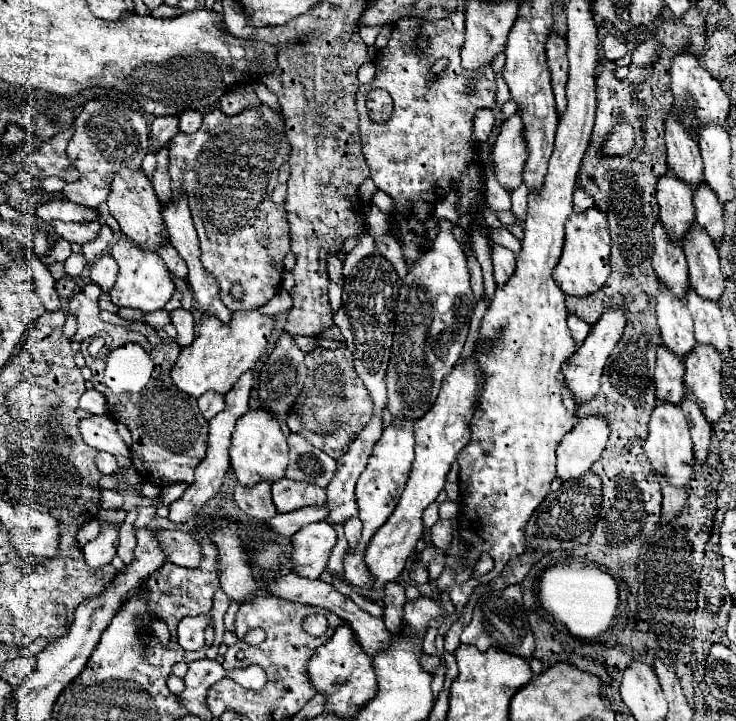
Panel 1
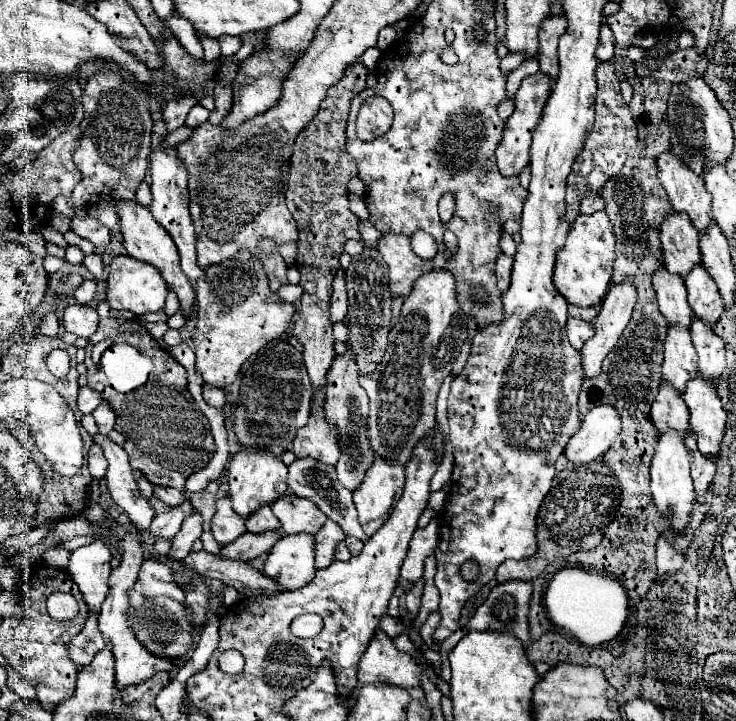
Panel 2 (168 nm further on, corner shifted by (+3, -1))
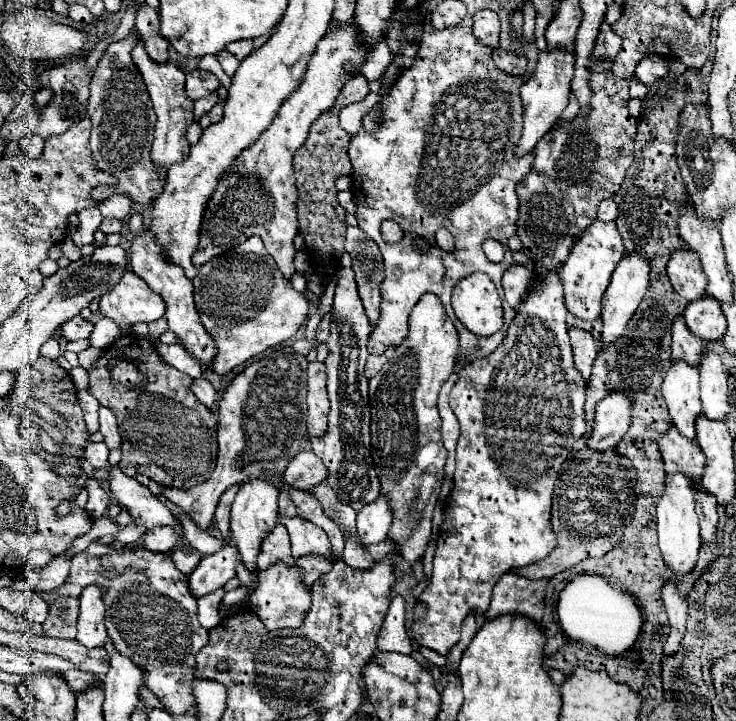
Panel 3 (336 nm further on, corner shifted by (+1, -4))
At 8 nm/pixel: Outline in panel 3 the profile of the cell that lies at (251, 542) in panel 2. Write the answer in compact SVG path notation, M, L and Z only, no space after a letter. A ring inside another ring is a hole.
M234 542L224 544L222 550L204 556L196 570L188 576L188 586L196 598L222 588L230 578L236 576L236 564L240 562L240 550Z

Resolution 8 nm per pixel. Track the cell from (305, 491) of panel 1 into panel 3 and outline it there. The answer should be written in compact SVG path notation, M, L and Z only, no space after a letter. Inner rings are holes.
M280 516L278 518L280 524L284 524L288 528L290 540L292 540L292 556L300 558L304 554L324 554L324 556L332 556L330 552L330 540L326 536L326 532L312 524L310 520L304 520L300 516Z

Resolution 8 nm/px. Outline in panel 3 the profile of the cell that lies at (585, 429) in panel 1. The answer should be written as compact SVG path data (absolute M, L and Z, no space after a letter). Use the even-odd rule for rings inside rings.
M612 392L596 406L592 434L586 448L594 452L614 450L630 426L630 402L622 392Z

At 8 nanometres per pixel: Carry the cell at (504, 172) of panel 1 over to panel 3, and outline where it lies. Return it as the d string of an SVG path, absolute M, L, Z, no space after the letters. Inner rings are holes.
M544 50L540 52L540 58L538 58L538 64L532 72L532 76L522 84L520 88L520 96L522 96L522 104L524 104L524 130L522 130L522 136L518 140L518 146L516 146L516 158L522 158L524 154L532 152L536 142L552 128L554 120L562 114L562 110L568 106L568 86L570 86L570 80L572 80L572 52L568 54L560 54L560 50Z

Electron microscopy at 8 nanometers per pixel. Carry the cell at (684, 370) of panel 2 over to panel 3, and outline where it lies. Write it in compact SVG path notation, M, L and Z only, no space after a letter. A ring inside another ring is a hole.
M674 360L662 382L662 394L668 404L672 424L688 438L696 436L694 420L702 412L698 366L686 360Z

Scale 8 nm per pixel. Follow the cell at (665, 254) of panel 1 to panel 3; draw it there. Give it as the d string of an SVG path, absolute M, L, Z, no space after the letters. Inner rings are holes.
M676 316L672 322L672 360L686 358L688 362L698 364L702 350L704 342L688 330L684 316Z

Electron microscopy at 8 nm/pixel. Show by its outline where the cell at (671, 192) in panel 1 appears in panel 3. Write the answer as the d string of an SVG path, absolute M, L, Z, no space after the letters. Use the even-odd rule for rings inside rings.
M676 250L668 260L668 276L674 290L688 302L698 300L706 292L706 278L700 258L692 250Z

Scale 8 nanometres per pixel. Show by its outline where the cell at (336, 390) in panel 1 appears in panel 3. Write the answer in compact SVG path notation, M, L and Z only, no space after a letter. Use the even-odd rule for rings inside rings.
M310 442L300 454L292 458L288 468L284 470L286 482L298 490L306 490L308 486L314 486L316 482L326 480L326 476L328 476L328 468L322 462L322 458L316 458Z

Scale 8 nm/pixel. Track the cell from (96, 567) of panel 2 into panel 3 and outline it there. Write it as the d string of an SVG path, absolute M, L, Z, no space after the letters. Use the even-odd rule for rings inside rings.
M90 584L80 594L80 618L76 640L88 648L104 646L106 626L104 626L106 606L102 600L102 590L98 584Z

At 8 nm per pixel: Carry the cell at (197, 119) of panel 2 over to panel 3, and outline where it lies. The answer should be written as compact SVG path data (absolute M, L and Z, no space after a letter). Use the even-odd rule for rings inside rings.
M212 92L208 98L202 98L202 100L196 100L194 102L194 118L196 122L218 102L218 92Z

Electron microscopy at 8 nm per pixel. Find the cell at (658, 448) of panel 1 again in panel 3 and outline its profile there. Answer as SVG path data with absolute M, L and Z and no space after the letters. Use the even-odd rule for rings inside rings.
M676 472L666 476L664 492L656 506L656 522L658 522L658 538L660 538L660 550L664 562L676 572L686 574L694 568L698 558L698 548L702 544L700 540L700 526L698 526L698 514L696 514L696 502L692 492L692 482L686 474Z

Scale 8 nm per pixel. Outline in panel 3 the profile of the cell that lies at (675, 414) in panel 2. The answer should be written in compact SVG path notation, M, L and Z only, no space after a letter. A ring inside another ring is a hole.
M674 424L660 434L658 448L664 458L666 474L672 474L672 470L684 470L692 480L700 480L702 468L704 468L704 454L696 440L682 436Z

